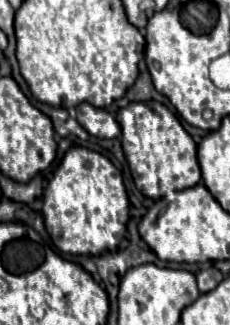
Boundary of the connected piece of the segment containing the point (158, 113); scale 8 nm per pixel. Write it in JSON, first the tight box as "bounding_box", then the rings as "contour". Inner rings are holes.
{"bounding_box":[116,101,202,199],"contour":[[[158,101],[130,103],[118,111],[116,119],[122,127],[122,149],[134,183],[146,197],[160,199],[172,191],[200,183],[202,175],[196,159],[196,143],[166,105]]]}

